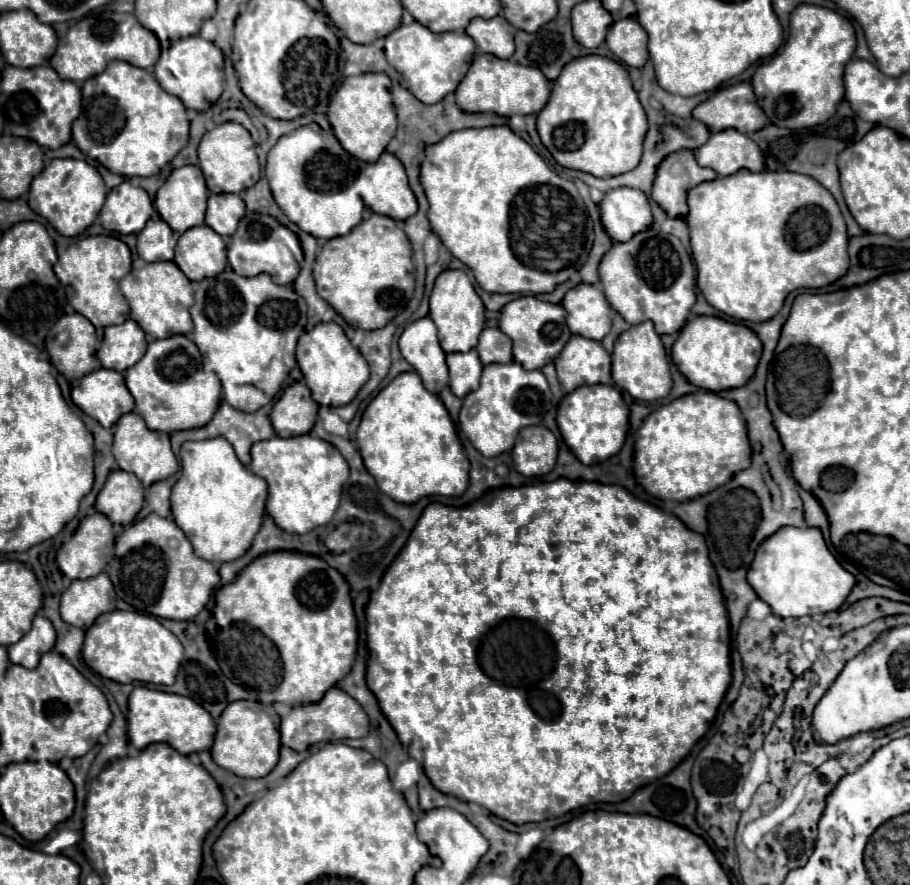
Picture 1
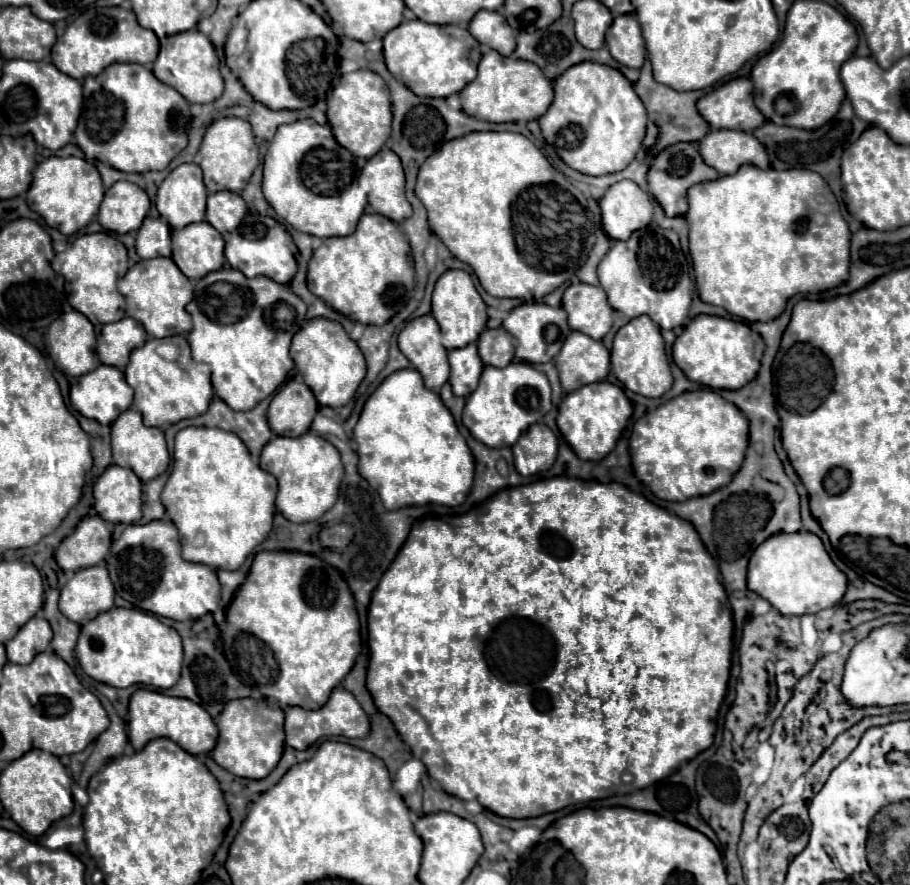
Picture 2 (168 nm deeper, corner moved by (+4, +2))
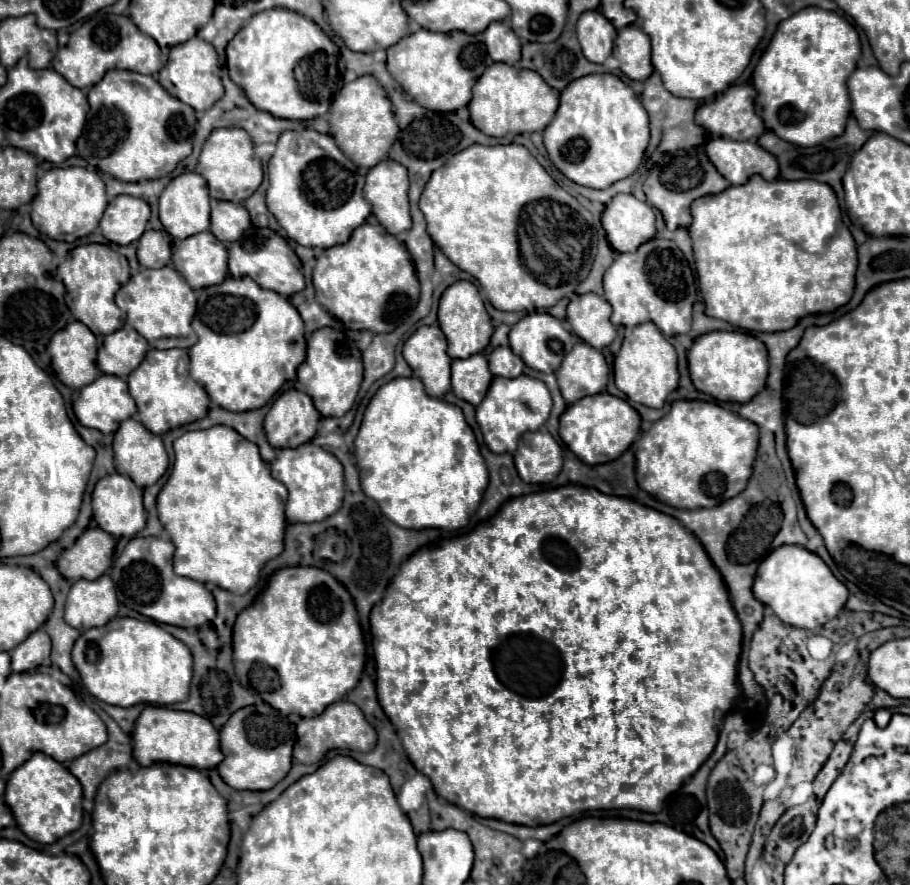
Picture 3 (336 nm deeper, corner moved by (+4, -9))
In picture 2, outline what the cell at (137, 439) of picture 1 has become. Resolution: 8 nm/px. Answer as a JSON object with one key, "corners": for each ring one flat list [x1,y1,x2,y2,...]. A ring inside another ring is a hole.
{"corners":[[127,409,117,417,117,421,111,425,111,449,113,449,113,463,121,467,131,467,141,481,149,481,161,473,167,471,169,467,169,451,165,443,163,429,159,427,145,427,141,413,135,409]]}

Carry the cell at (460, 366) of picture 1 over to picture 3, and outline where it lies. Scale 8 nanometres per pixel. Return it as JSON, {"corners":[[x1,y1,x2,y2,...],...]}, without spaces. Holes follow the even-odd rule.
{"corners":[[473,354,465,360,453,360,451,364,451,390,457,398,477,406,489,384,493,374,487,368,487,358,483,354]]}

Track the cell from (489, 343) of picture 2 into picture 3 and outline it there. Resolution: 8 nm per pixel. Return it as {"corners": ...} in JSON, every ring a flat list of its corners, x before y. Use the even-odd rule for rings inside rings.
{"corners":[[499,346,489,354,489,370,493,376,503,378,517,378,523,372,523,360,511,352,509,346]]}

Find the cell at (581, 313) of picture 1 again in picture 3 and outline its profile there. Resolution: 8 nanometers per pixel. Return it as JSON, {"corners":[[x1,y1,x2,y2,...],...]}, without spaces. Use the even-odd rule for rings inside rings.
{"corners":[[593,292,575,296,567,306,567,322,571,324,573,332,597,350,609,346,617,336,609,316,611,304]]}

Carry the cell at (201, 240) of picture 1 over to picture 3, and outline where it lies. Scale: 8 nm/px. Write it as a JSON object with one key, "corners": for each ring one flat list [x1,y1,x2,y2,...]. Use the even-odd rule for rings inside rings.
{"corners":[[207,230,172,245,173,266,191,288,207,288,227,278,227,248]]}

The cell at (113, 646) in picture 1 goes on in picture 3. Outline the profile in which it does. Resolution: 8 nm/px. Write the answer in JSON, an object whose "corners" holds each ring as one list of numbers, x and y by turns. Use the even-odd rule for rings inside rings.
{"corners":[[113,618,101,628,85,630,73,646,73,664,95,698,123,708,141,702,175,704,187,700,193,676,189,648,157,622,137,618]]}

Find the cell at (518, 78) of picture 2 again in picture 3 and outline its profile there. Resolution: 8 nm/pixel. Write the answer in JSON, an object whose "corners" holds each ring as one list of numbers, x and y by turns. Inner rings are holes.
{"corners":[[501,62,491,64,473,86,473,100,469,102,469,114,475,128,487,136,505,134,531,134,543,130,555,116,559,106,559,94,537,76,537,72,525,72,517,66,507,66]]}

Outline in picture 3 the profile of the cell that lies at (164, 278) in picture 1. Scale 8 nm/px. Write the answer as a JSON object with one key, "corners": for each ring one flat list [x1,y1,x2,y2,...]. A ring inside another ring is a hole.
{"corners":[[171,266,159,270,139,270,125,286,119,288,115,302,127,314,127,324,141,332,141,336,149,340,151,348,191,348,197,342,197,334,191,328,195,314,195,292]]}

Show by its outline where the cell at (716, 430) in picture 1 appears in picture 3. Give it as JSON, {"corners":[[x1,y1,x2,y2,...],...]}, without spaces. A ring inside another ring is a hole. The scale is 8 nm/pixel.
{"corners":[[679,400,673,402,669,414,653,422,647,432,635,442,635,460,637,460,637,484,653,494,657,500,673,508,709,508,717,506,733,496,737,496,745,486,753,470,753,460,757,452,757,426,739,414,733,414,721,408,715,402,703,400]]}

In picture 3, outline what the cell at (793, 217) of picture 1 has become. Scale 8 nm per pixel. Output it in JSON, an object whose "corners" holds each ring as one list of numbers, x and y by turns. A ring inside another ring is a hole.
{"corners":[[751,176,749,182,741,186,729,186,727,190,711,196,697,198,691,204,693,222,689,226,689,236,693,240,693,256,695,256,695,268,699,278,699,290,705,302,705,314,713,318,721,318,729,322,731,326,751,330,751,332,779,332,785,328,793,328,797,320,805,314,819,314,819,312,831,312,843,304,847,304,853,296,855,288,855,270,857,270,857,250,855,240,849,230,837,230,837,222,841,220,841,210,835,192,821,182,815,180,773,180,767,182,761,176]]}

